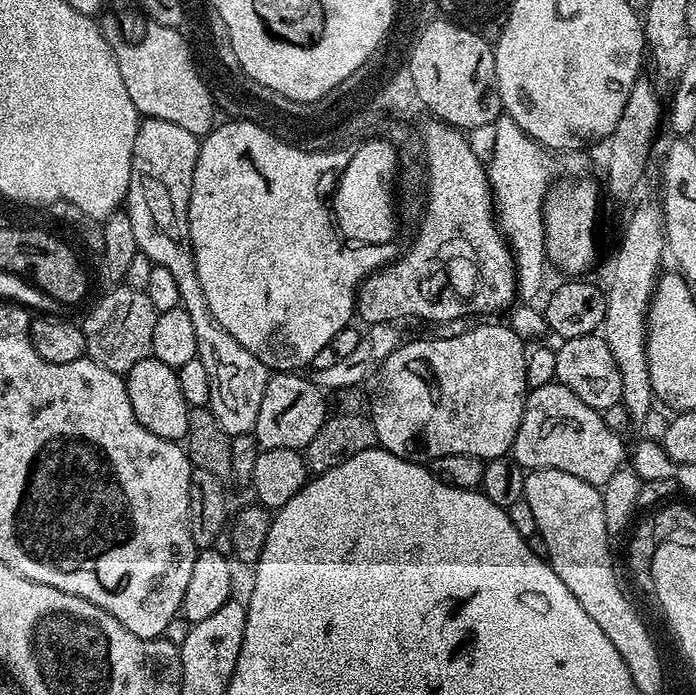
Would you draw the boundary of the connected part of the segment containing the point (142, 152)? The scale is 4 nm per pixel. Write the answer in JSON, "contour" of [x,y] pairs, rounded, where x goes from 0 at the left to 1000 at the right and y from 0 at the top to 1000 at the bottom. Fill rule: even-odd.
{"contour":[[[203,171],[201,186],[193,199],[190,217],[190,249],[184,263],[181,304],[187,327],[193,329],[193,348],[197,358],[218,380],[234,383],[250,400],[259,424],[259,442],[273,452],[279,463],[279,486],[284,486],[282,517],[296,527],[302,542],[302,578],[313,613],[330,630],[362,622],[371,607],[371,588],[376,584],[376,567],[388,532],[353,498],[330,486],[319,469],[302,452],[296,440],[296,423],[290,423],[290,409],[284,406],[284,388],[279,383],[279,365],[273,348],[270,298],[273,296],[273,268],[279,256],[279,239],[284,233],[287,201],[273,187],[250,181],[250,176]]]}

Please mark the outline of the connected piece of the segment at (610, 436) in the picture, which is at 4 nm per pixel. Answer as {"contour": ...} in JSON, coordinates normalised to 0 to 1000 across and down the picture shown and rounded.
{"contour":[[[795,550],[760,563],[733,656],[754,676],[813,676],[813,682],[825,682],[836,694],[865,699],[898,666],[897,639],[891,633],[895,632],[869,613],[864,594],[842,584],[825,561]]]}

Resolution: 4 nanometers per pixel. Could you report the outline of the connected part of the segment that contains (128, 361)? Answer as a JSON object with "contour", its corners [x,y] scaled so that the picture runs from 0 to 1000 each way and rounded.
{"contour":[[[182,412],[157,414],[161,416],[152,423],[149,420],[118,459],[124,512],[125,517],[141,521],[141,527],[152,527],[152,532],[181,538],[187,527],[194,527],[197,521],[204,521],[204,515],[218,511],[221,463],[227,452],[221,446],[221,435],[216,435],[207,417],[193,417]]]}

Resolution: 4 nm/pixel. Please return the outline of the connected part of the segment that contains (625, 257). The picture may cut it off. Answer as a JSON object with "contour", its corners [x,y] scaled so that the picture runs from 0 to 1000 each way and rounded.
{"contour":[[[947,292],[920,294],[904,314],[902,324],[891,340],[891,353],[885,357],[885,370],[879,374],[879,400],[874,409],[871,407],[871,458],[865,473],[871,498],[876,498],[876,506],[882,509],[882,521],[888,521],[888,532],[894,538],[894,580],[914,607],[925,604],[928,596],[940,587],[934,537],[930,532],[930,463],[937,422],[943,414],[944,399],[951,391],[948,373],[953,368],[955,373],[954,308],[950,295]]]}

